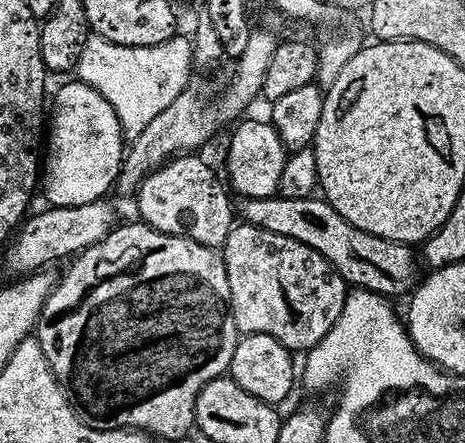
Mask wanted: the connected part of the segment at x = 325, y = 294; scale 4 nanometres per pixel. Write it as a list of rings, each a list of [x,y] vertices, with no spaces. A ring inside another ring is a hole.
[[[242,221],[230,228],[220,254],[228,273],[230,312],[242,335],[276,337],[291,353],[305,353],[336,325],[348,284],[316,249]]]

